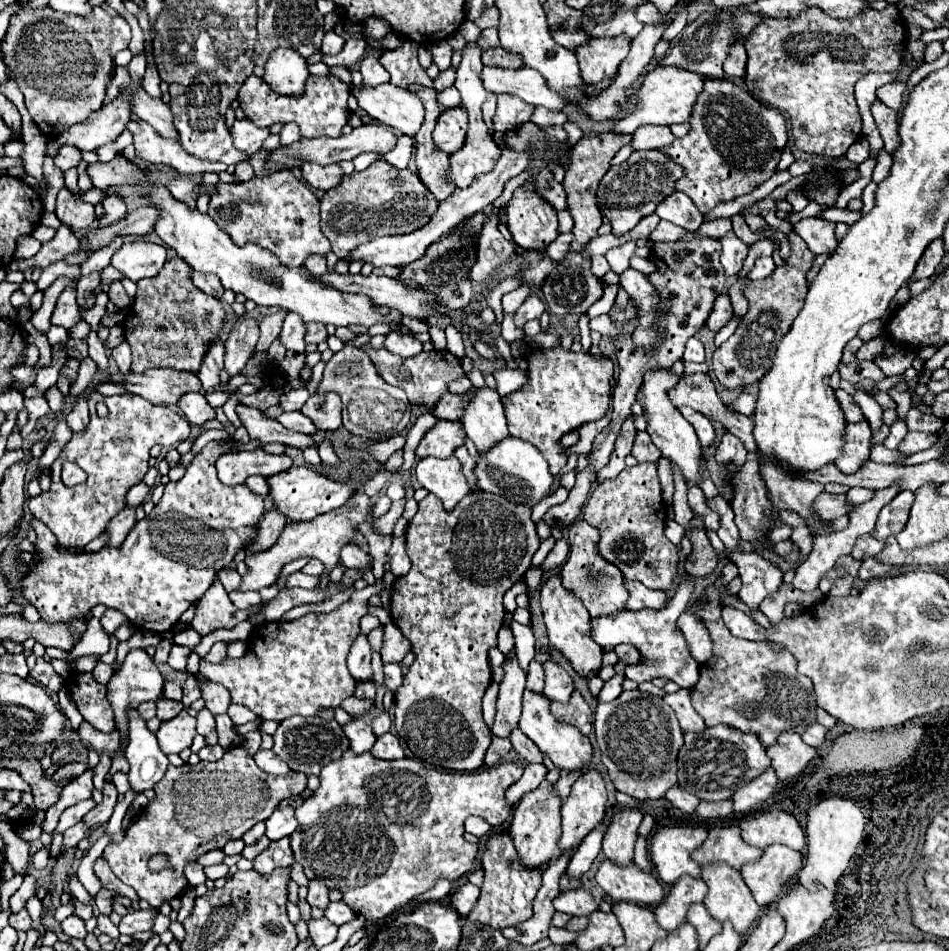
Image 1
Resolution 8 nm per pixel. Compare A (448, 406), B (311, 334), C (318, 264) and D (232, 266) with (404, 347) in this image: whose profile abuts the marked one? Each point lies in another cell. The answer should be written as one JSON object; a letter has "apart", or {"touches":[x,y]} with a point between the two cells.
{"A":"apart","B":"apart","C":"apart","D":{"touches":[405,334]}}

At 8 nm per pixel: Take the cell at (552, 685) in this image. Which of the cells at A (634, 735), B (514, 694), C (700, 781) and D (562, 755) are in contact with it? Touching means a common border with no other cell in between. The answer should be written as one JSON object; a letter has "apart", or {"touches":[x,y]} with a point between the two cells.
{"A":"apart","B":"apart","C":"apart","D":{"touches":[547,697]}}

